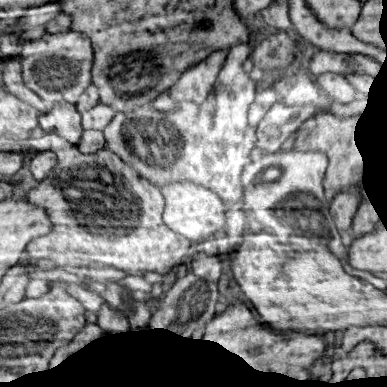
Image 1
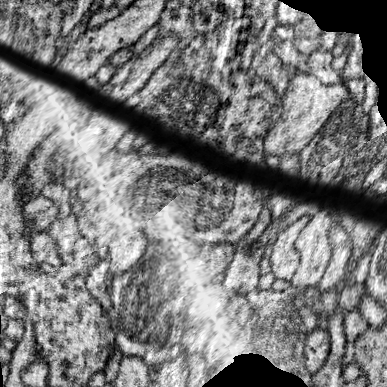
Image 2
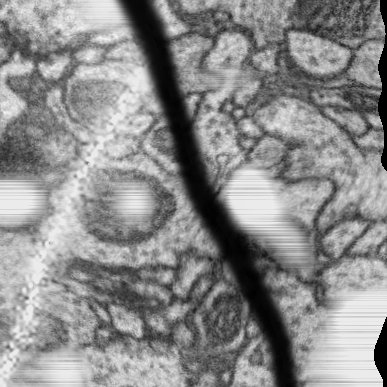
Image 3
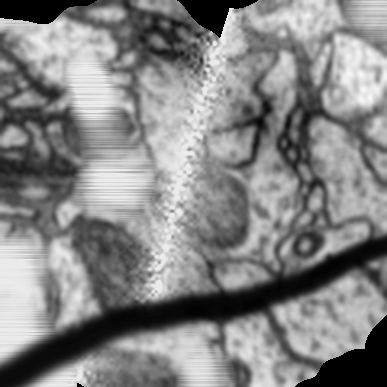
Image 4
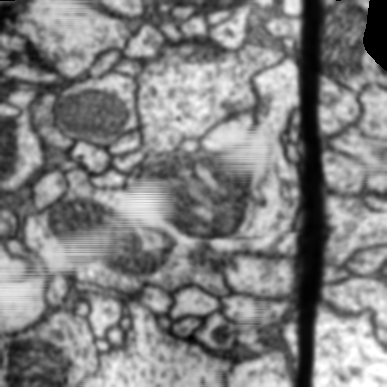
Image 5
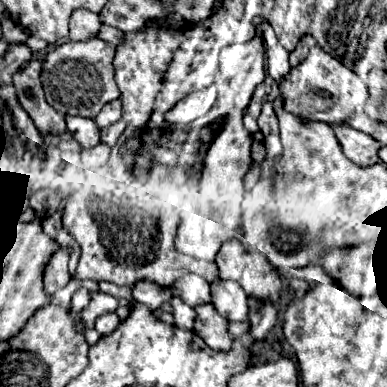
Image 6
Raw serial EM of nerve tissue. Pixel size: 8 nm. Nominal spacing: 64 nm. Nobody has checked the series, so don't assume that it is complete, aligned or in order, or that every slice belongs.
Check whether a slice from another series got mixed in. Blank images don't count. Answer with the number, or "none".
2

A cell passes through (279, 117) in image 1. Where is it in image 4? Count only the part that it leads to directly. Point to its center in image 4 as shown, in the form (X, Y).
(316, 202)

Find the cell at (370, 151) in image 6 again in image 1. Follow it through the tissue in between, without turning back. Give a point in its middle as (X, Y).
(336, 88)

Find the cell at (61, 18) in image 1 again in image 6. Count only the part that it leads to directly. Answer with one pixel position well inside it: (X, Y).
(108, 34)

